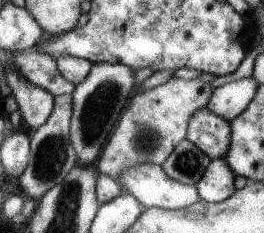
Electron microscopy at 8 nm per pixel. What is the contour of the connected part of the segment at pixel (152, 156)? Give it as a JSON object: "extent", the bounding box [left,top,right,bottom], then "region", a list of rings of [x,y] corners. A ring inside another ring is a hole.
{"extent":[96,77,213,182],"region":[[[174,77],[149,90],[137,91],[108,140],[100,161],[96,163],[99,171],[121,182],[120,175],[129,167],[140,164],[161,166],[174,147],[187,137],[191,117],[196,111],[207,107],[213,91],[210,83],[202,82],[199,78],[185,80]]]}

